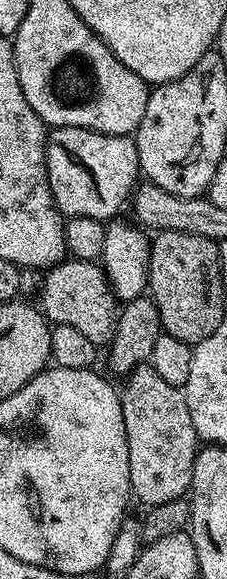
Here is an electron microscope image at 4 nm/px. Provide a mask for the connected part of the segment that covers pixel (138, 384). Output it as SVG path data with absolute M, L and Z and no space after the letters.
M149 365L134 368L120 387L124 429L128 437L130 490L147 508L183 498L189 492L200 440L188 413L183 388L168 385Z

